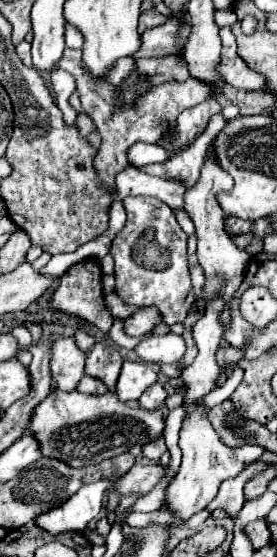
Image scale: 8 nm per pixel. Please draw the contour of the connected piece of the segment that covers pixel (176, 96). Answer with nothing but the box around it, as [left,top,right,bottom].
[57,49,211,197]

